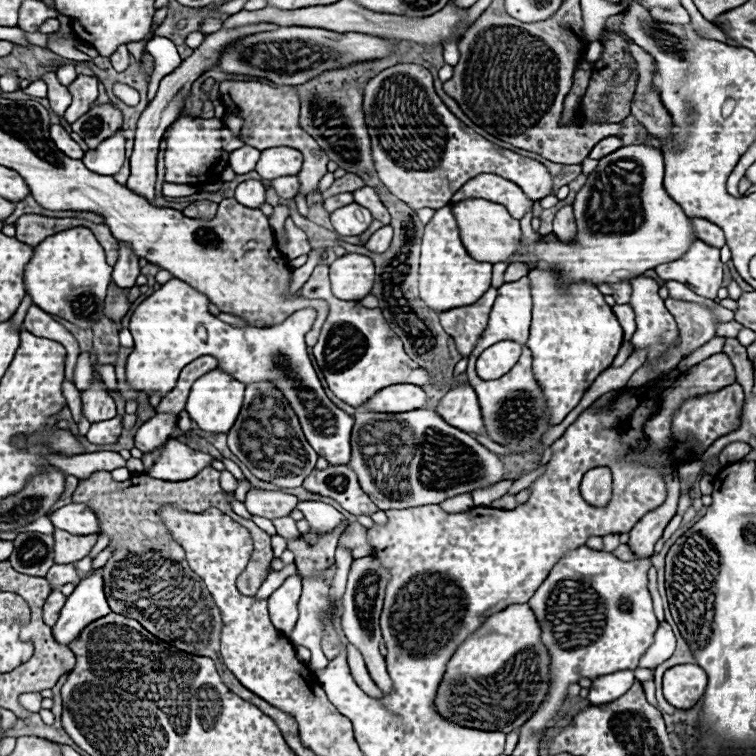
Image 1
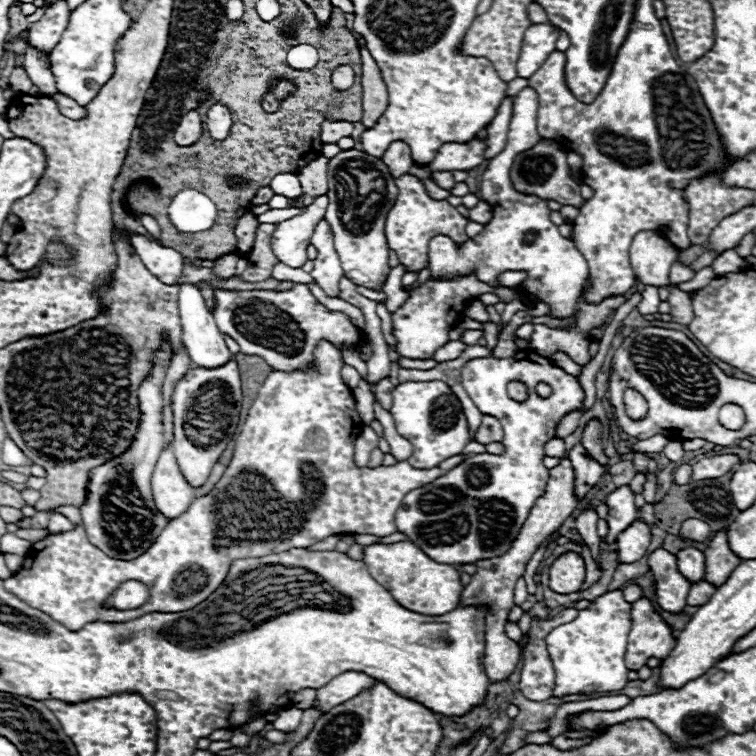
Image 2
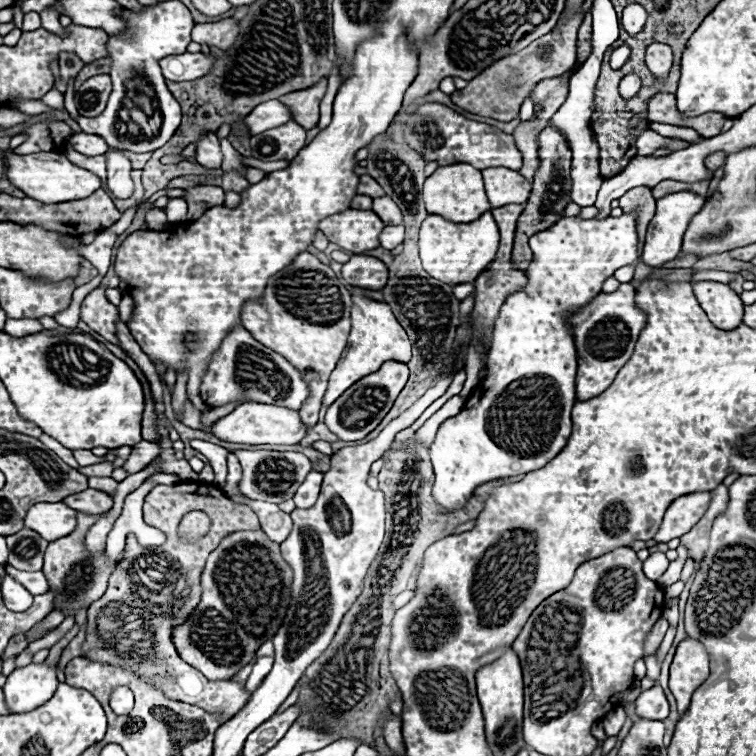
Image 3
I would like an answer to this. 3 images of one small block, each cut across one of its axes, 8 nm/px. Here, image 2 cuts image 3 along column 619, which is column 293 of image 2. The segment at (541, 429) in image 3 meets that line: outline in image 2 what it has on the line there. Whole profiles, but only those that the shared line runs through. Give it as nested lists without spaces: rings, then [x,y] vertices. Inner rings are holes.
[[[318,196],[304,214],[276,224],[276,230],[272,232],[270,238],[270,248],[272,254],[276,254],[276,258],[282,264],[300,268],[308,260],[306,246],[310,244],[314,226],[324,216],[326,206],[328,206],[328,196]]]

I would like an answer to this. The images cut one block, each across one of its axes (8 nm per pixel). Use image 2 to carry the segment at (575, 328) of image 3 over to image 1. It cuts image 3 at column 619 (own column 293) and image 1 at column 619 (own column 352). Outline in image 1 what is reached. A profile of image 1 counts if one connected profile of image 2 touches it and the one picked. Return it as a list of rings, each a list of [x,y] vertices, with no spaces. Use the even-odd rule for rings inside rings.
[[[532,270],[528,274],[532,286],[532,326],[528,348],[532,350],[532,372],[542,392],[546,396],[546,408],[550,412],[550,422],[560,424],[566,414],[580,402],[590,384],[612,366],[614,356],[622,346],[622,328],[612,314],[610,306],[604,302],[604,294],[592,284],[570,284],[564,292],[558,288],[558,274],[552,270]]]

